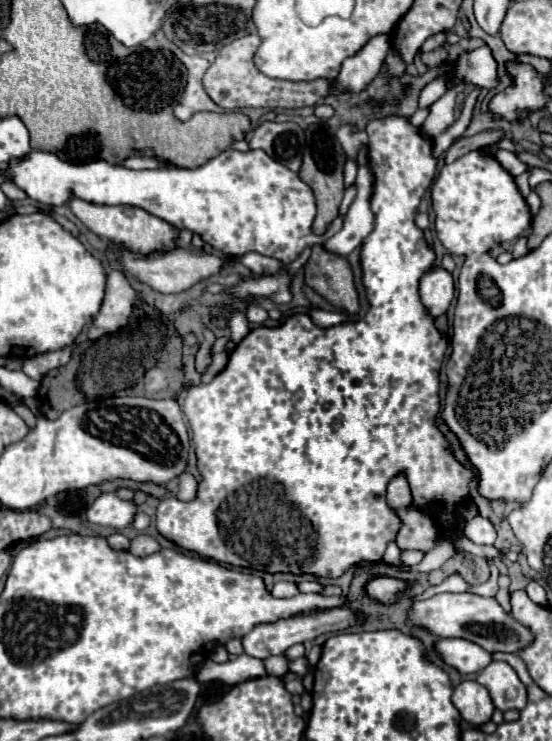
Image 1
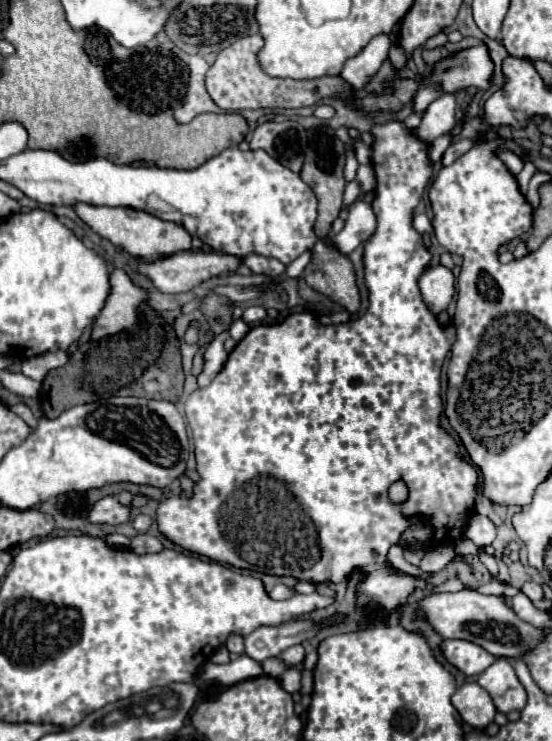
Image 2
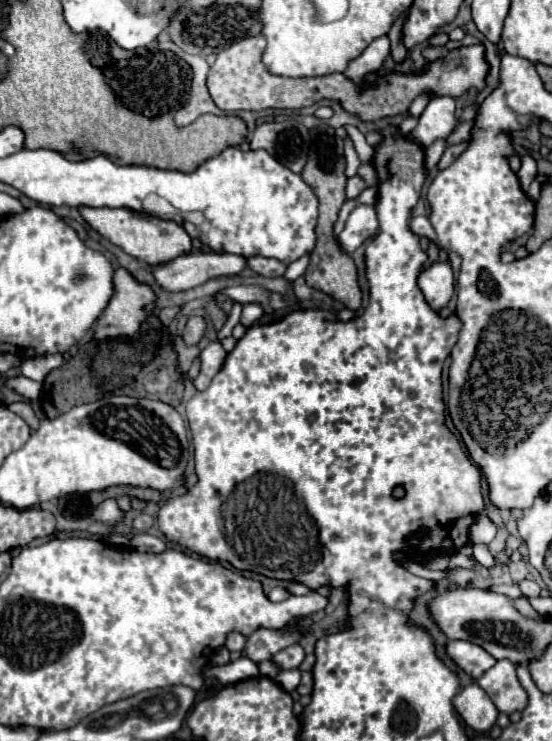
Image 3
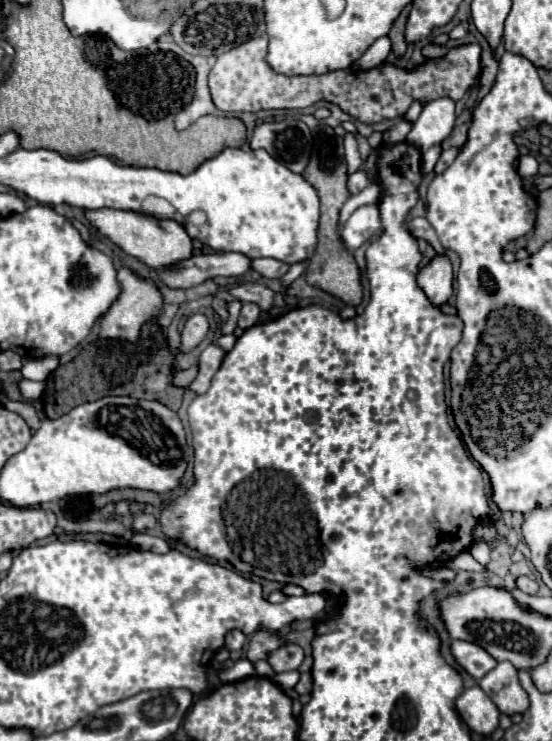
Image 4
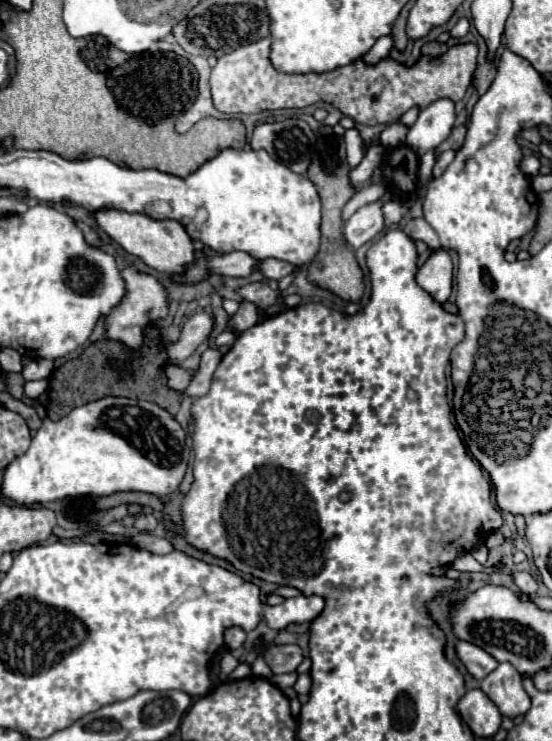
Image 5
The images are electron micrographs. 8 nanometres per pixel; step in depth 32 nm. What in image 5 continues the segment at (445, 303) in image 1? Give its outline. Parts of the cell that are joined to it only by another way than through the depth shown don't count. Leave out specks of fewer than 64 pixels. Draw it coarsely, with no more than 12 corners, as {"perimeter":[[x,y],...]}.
{"perimeter":[[432,250],[416,282],[436,302],[452,292],[452,260]]}

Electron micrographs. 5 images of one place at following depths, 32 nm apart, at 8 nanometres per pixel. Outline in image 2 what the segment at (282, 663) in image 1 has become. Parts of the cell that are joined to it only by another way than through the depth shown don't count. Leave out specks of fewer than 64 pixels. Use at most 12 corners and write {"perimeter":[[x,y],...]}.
{"perimeter":[[275,657],[265,660],[264,673],[278,678],[286,671],[285,664]]}

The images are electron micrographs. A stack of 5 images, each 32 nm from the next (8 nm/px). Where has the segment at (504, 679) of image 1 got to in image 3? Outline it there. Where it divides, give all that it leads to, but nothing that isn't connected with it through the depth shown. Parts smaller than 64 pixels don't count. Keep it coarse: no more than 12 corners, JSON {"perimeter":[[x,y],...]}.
{"perimeter":[[498,660],[478,686],[504,714],[522,712],[528,696],[516,666]]}

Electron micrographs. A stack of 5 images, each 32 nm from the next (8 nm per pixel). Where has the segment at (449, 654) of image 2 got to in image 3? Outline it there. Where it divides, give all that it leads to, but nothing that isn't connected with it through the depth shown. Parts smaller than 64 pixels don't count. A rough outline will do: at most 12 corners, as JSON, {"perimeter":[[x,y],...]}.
{"perimeter":[[450,640],[448,654],[474,680],[496,660],[478,644]]}

